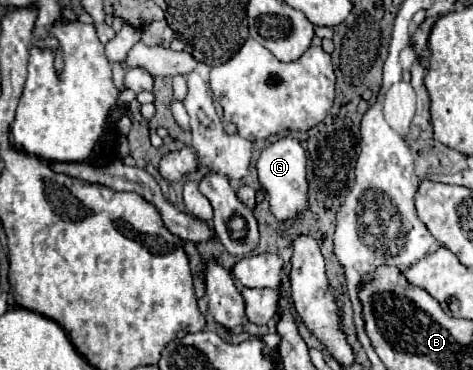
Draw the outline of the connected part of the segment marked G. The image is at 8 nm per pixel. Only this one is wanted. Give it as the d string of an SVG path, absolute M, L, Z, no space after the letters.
M282 137L262 149L258 161L258 179L262 189L268 193L270 211L278 223L286 223L296 219L300 213L308 209L308 181L306 181L306 151L300 141L294 137Z

